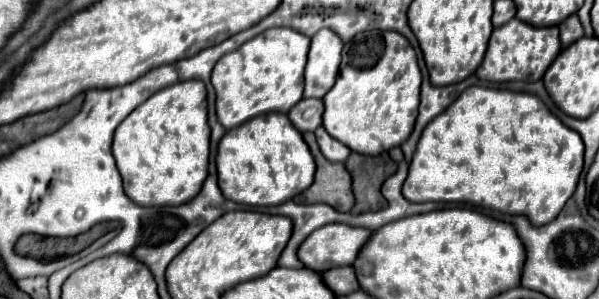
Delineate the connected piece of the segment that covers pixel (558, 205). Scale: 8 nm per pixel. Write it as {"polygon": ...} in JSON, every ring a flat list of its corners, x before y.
{"polygon":[[468,87,422,131,402,193,412,203,470,203,510,215,526,215,534,225,546,225,558,217,576,191,582,167,582,139,578,139,574,129,566,127,554,113,550,113,536,95,490,87]]}

